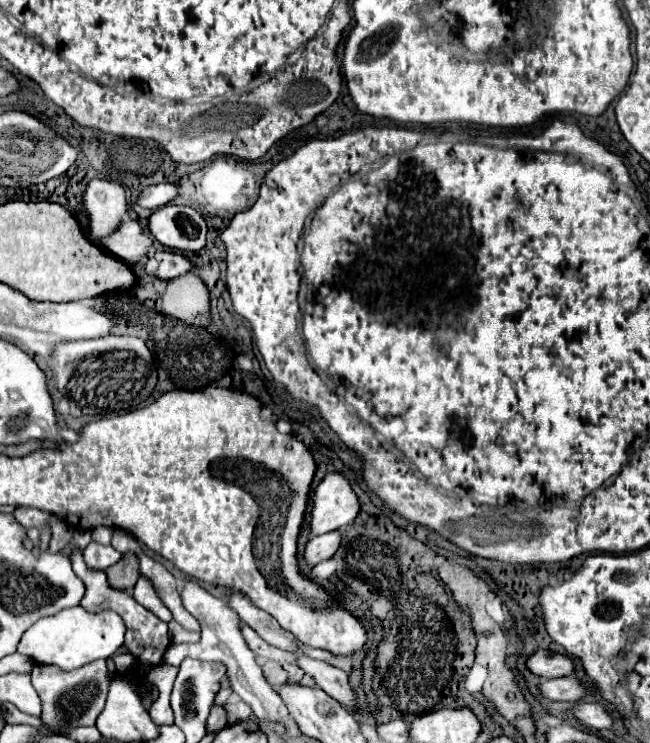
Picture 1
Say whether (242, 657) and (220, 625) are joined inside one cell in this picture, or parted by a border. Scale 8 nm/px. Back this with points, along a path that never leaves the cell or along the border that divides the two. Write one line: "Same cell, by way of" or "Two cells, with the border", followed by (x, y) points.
Same cell, by way of (234, 640)

